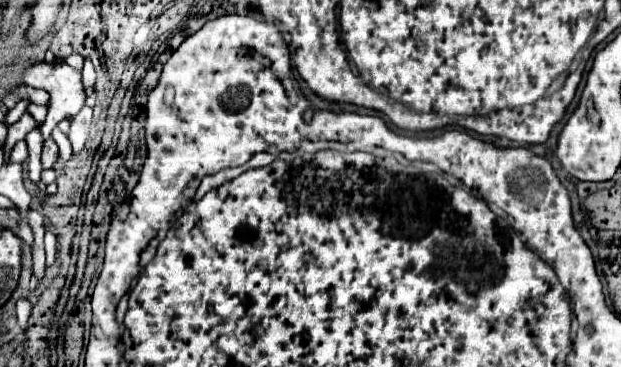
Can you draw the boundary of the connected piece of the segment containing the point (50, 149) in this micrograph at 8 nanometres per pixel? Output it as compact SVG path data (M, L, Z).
M47 138L43 144L43 154L41 154L41 164L43 168L51 168L53 162L57 160L57 144L53 138Z

